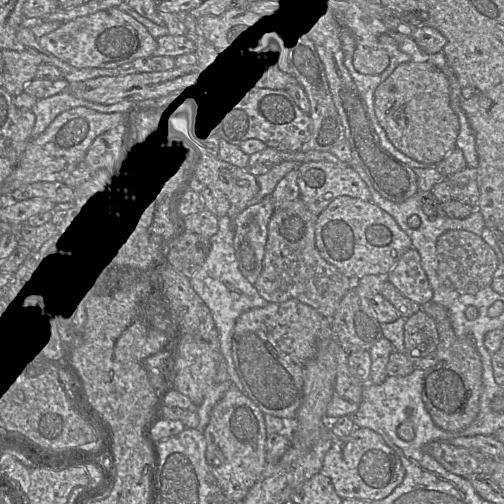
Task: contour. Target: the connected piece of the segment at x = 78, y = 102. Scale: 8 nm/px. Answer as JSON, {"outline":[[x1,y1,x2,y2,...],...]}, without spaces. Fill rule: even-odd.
{"outline":[[62,92,49,98,37,100,31,110,35,115,32,139,36,139,44,133,59,114,79,106,87,107,87,101,77,98,69,92]]}

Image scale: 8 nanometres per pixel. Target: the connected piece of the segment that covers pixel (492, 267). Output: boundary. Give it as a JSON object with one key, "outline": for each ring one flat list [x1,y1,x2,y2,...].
{"outline":[[448,230,436,241,437,272,449,288,463,294,475,294,491,285,499,261,493,249,481,238,466,230]]}

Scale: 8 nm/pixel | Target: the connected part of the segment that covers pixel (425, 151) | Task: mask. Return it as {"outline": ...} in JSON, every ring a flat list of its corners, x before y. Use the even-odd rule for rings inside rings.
{"outline":[[412,60,399,64,374,92,374,112,390,142,406,156,435,166,454,148,458,117,450,106,450,84,433,64]]}

